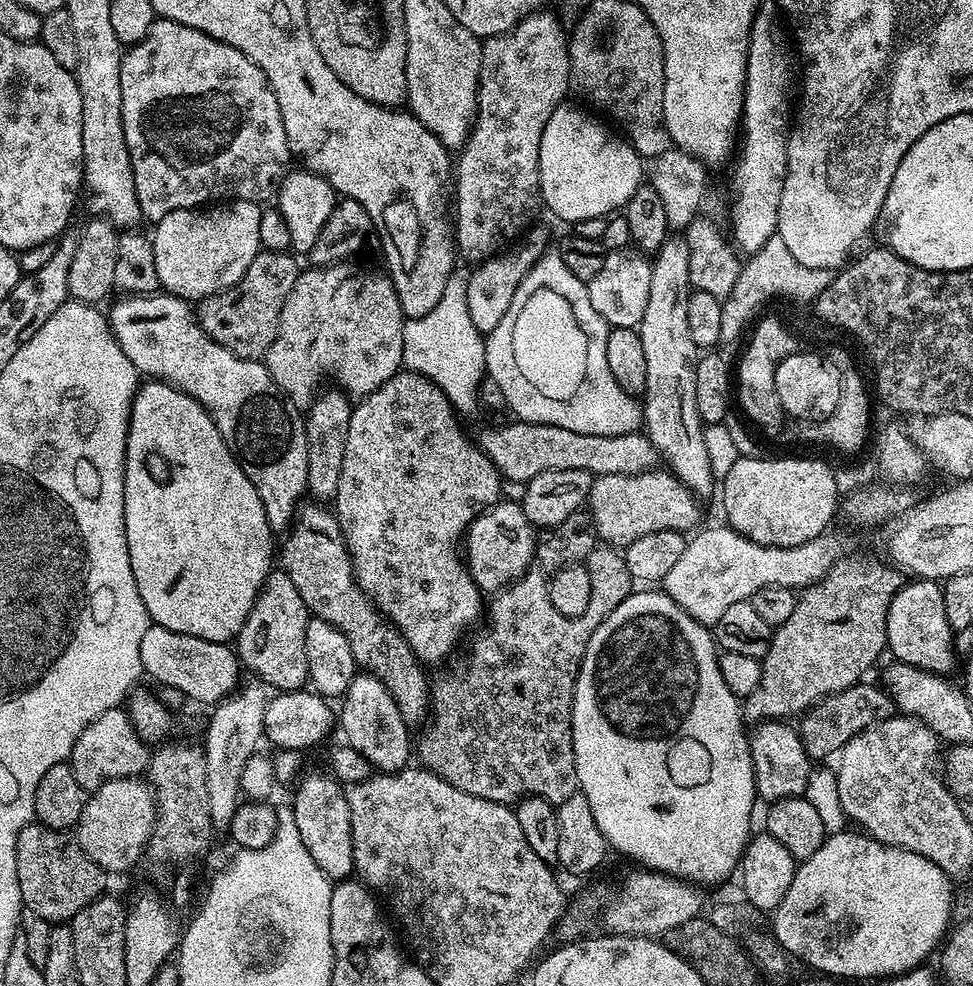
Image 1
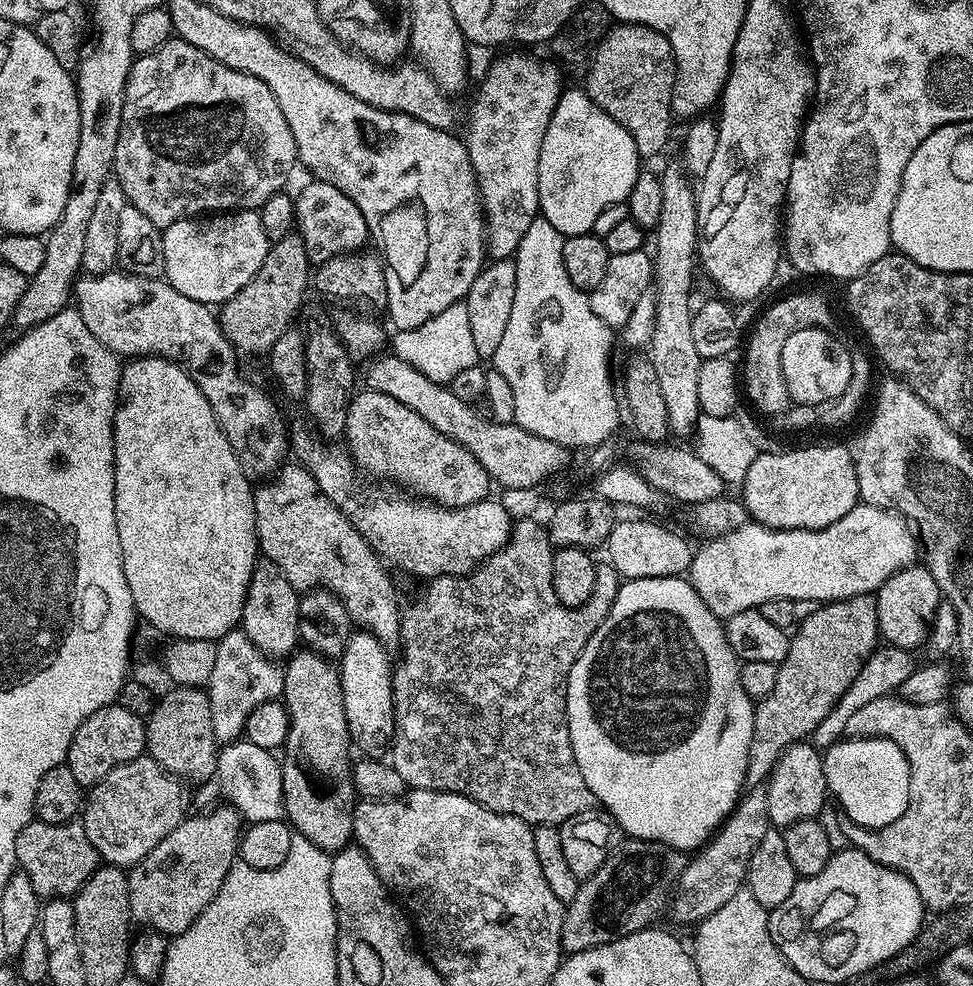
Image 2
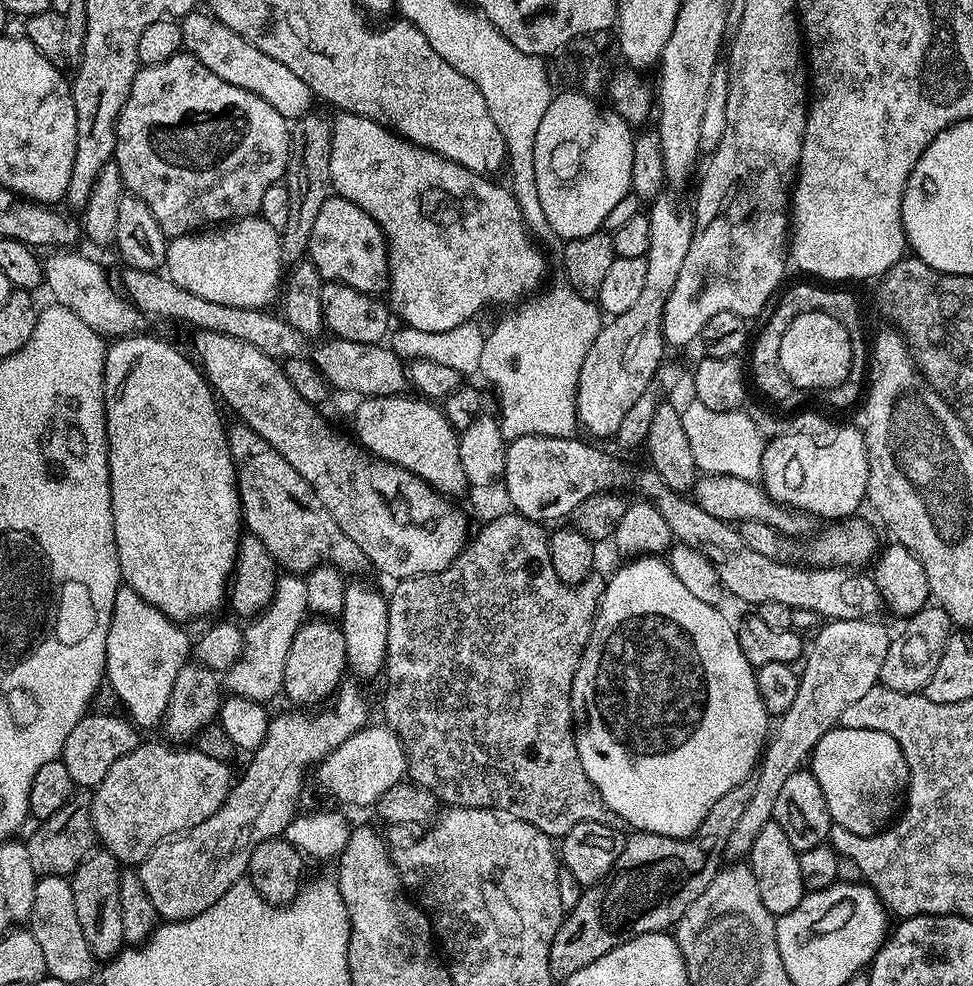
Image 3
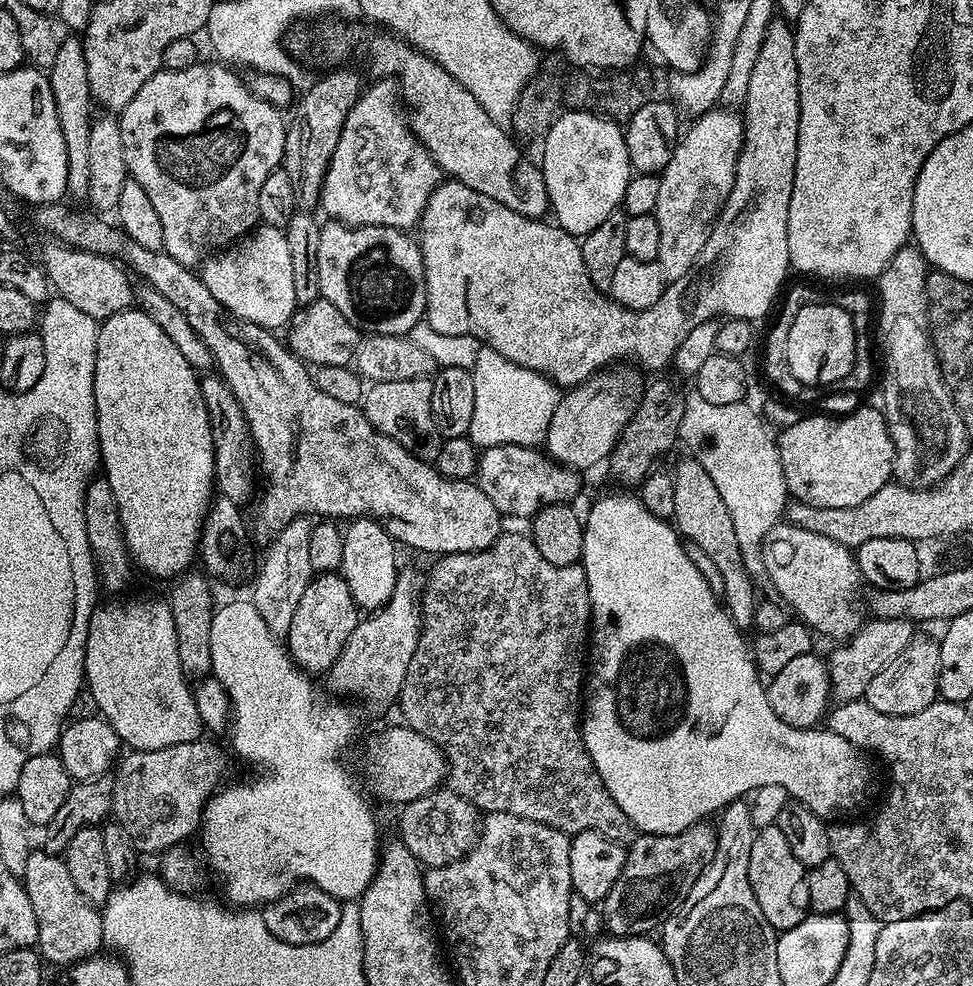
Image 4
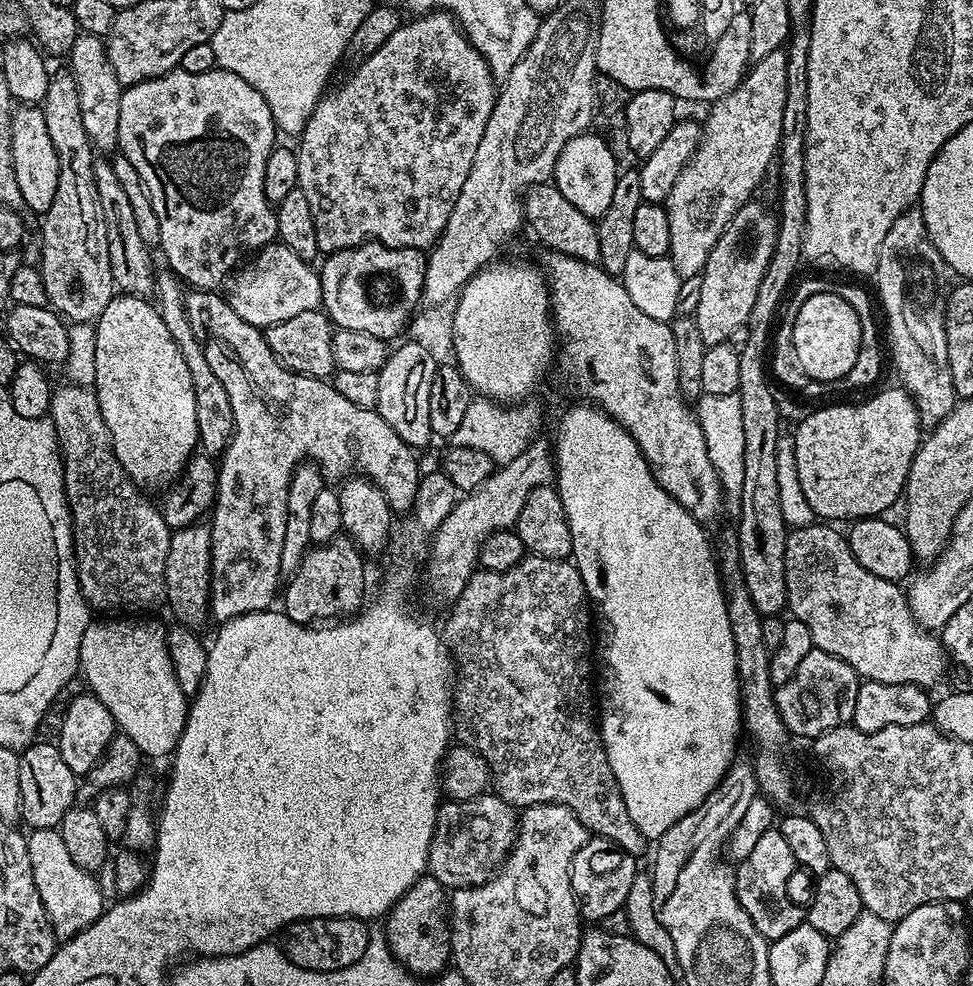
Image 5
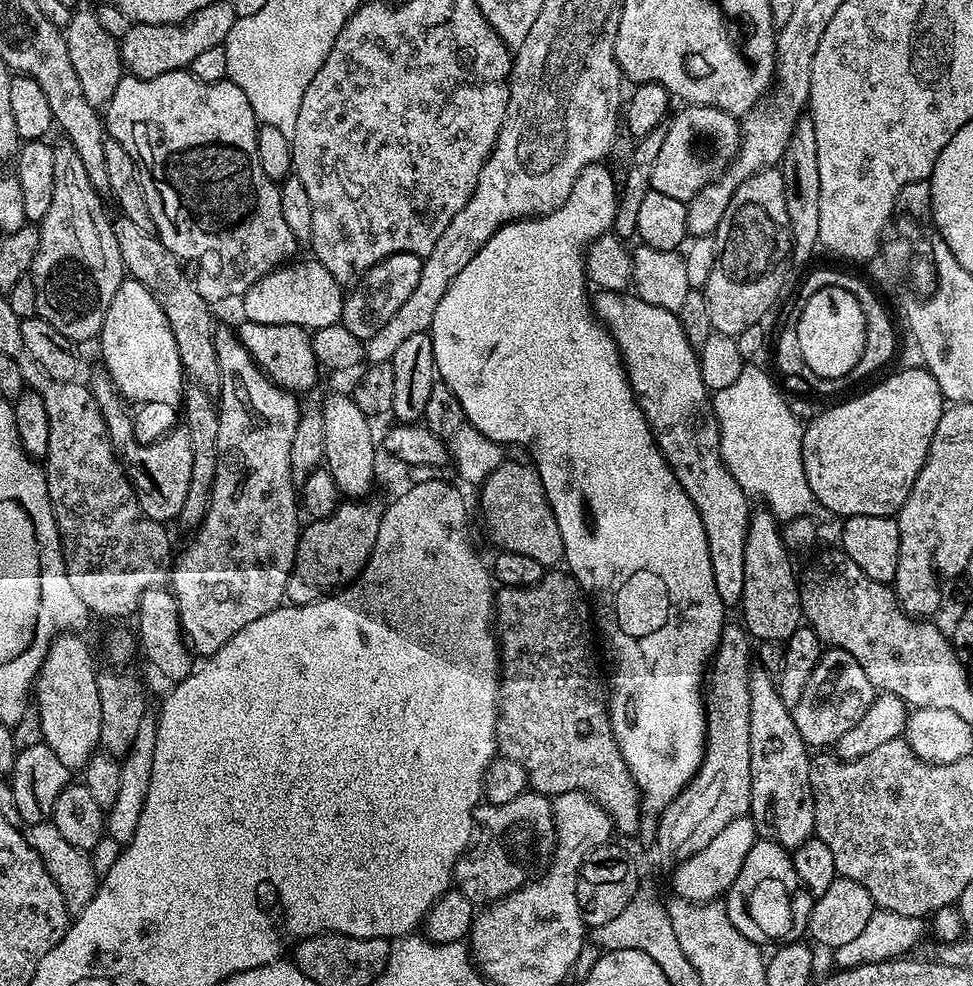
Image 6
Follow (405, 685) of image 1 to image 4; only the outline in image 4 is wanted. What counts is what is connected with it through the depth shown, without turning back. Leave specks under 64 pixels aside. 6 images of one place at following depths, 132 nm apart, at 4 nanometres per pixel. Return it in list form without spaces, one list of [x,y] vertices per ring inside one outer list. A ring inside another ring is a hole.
[[[201,375],[199,381],[202,402],[208,411],[210,430],[214,440],[215,487],[219,495],[230,498],[230,502],[234,502],[237,506],[244,506],[244,503],[247,505],[253,499],[258,488],[258,460],[254,455],[252,435],[242,406],[238,406],[234,398],[234,390],[230,390],[230,386],[220,375],[211,375]]]

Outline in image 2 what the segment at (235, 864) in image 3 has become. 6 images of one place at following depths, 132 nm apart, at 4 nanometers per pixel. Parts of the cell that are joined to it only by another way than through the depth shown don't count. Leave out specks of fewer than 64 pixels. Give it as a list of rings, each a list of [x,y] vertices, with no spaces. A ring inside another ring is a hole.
[[[223,807],[217,812],[208,812],[205,816],[189,815],[173,832],[166,834],[166,838],[162,838],[162,842],[158,842],[158,846],[154,846],[154,850],[142,858],[142,862],[132,865],[128,872],[128,889],[132,919],[137,925],[144,924],[140,926],[159,932],[165,938],[175,938],[196,921],[206,906],[210,906],[226,874],[237,863],[240,850],[242,817],[233,807]]]

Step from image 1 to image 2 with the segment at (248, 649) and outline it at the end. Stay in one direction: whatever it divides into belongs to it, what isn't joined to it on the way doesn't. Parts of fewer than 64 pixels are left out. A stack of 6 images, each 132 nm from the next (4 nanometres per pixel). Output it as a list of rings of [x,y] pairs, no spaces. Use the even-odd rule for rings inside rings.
[[[263,558],[257,559],[250,578],[250,586],[246,590],[246,602],[240,619],[244,636],[250,638],[252,645],[263,656],[287,658],[297,651],[301,643],[299,609],[300,596],[296,588],[290,586],[290,582],[286,582],[286,574],[282,574],[274,562]]]

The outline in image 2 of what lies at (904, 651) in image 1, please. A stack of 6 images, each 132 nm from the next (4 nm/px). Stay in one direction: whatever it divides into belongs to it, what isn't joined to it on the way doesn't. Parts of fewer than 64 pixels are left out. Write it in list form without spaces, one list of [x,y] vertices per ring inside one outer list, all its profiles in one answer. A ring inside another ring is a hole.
[[[920,562],[895,572],[875,592],[874,599],[880,636],[889,645],[909,650],[916,650],[920,643],[924,644],[929,639],[936,611],[942,603],[940,587],[938,582],[934,582],[934,574],[930,574],[928,567]]]

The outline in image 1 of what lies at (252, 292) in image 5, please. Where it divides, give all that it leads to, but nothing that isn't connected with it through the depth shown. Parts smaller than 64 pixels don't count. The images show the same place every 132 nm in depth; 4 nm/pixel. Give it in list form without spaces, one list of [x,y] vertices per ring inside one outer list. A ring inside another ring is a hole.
[[[233,200],[217,203],[215,206],[197,206],[195,208],[183,208],[182,210],[174,210],[170,214],[166,214],[166,218],[155,221],[154,228],[156,232],[151,233],[152,245],[154,246],[154,263],[158,266],[158,278],[160,279],[160,287],[163,291],[179,296],[182,300],[189,302],[199,302],[205,296],[213,296],[216,292],[221,292],[227,288],[232,288],[242,278],[242,274],[246,274],[246,270],[250,266],[250,262],[254,262],[254,258],[262,251],[260,239],[258,238],[258,222],[262,208],[255,200]]]

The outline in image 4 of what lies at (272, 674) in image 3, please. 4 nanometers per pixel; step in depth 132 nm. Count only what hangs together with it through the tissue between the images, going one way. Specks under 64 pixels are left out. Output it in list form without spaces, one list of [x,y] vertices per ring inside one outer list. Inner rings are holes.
[[[307,515],[295,516],[276,536],[271,537],[268,553],[260,564],[260,573],[256,576],[256,589],[250,593],[258,614],[270,626],[274,635],[284,638],[290,630],[290,621],[294,618],[294,610],[306,586],[314,575],[310,566],[310,534],[313,521]]]

